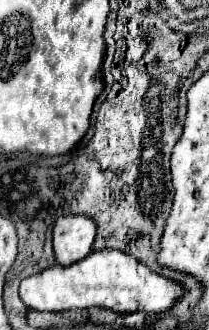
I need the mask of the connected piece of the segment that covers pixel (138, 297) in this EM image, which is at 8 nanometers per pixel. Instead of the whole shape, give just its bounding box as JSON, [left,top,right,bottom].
[19,249,185,313]

